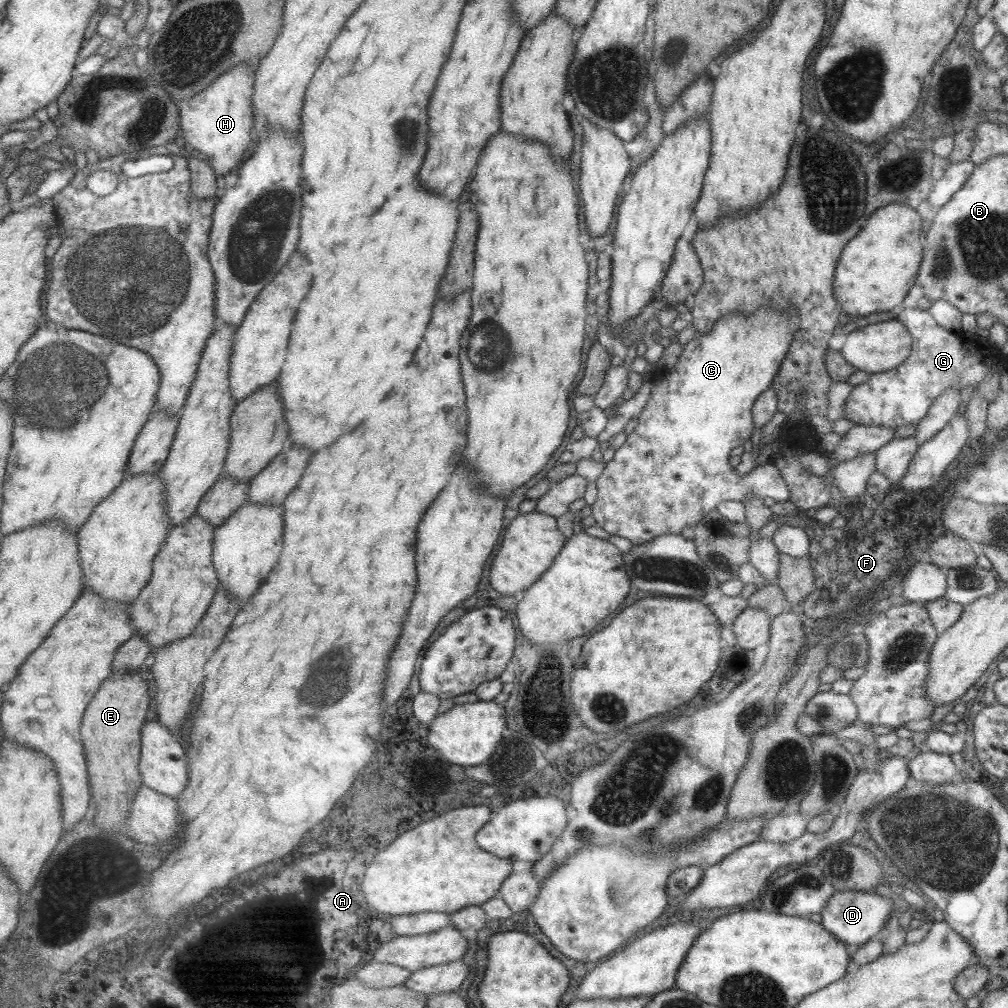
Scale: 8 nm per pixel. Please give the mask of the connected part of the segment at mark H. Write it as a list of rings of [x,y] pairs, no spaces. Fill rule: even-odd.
[[[247,63],[236,66],[213,86],[177,104],[180,126],[188,146],[207,155],[218,175],[227,176],[231,168],[249,153],[247,146],[255,128],[255,76],[256,72]]]

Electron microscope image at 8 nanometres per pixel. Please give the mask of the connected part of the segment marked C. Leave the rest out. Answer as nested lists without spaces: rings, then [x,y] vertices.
[[[764,306],[751,312],[751,314],[728,314],[722,316],[711,327],[709,332],[701,334],[696,332],[695,336],[683,345],[681,354],[677,359],[677,362],[673,365],[673,369],[665,371],[663,376],[659,376],[657,380],[653,379],[653,386],[651,388],[651,394],[645,403],[645,406],[638,414],[637,426],[635,429],[627,435],[625,442],[615,450],[613,458],[604,464],[603,471],[596,478],[597,498],[595,502],[590,506],[592,511],[590,516],[593,516],[596,525],[603,528],[609,535],[621,536],[621,538],[627,538],[632,545],[640,545],[644,542],[649,542],[652,538],[659,536],[660,534],[680,534],[681,530],[687,526],[692,528],[712,510],[716,510],[719,503],[723,501],[734,501],[739,503],[745,503],[749,497],[757,497],[759,499],[769,498],[776,501],[787,501],[789,499],[789,492],[787,485],[783,482],[779,471],[773,464],[766,463],[765,465],[757,466],[750,472],[739,476],[735,472],[731,465],[731,453],[733,447],[743,446],[745,442],[749,442],[753,431],[752,420],[752,404],[753,401],[771,384],[774,380],[774,376],[780,369],[780,362],[787,354],[789,343],[794,335],[795,329],[798,325],[798,318],[794,310],[773,310]]]

